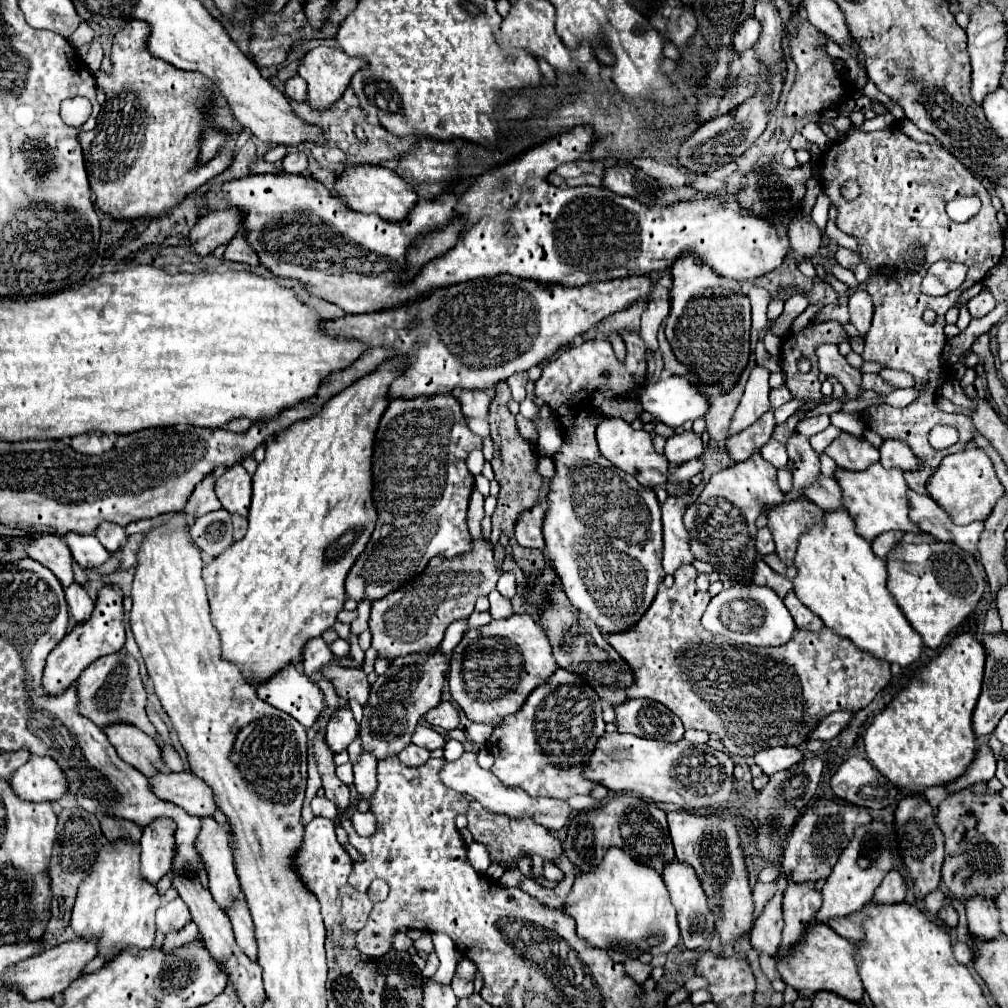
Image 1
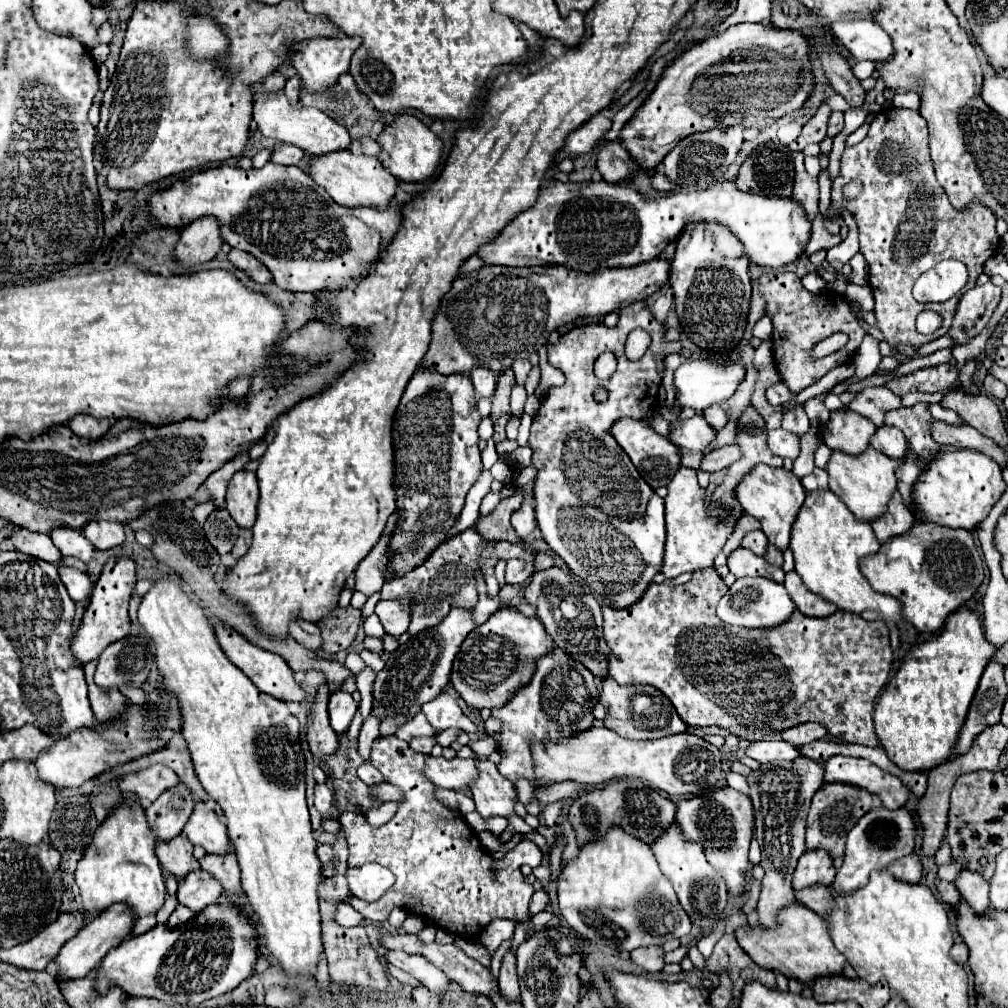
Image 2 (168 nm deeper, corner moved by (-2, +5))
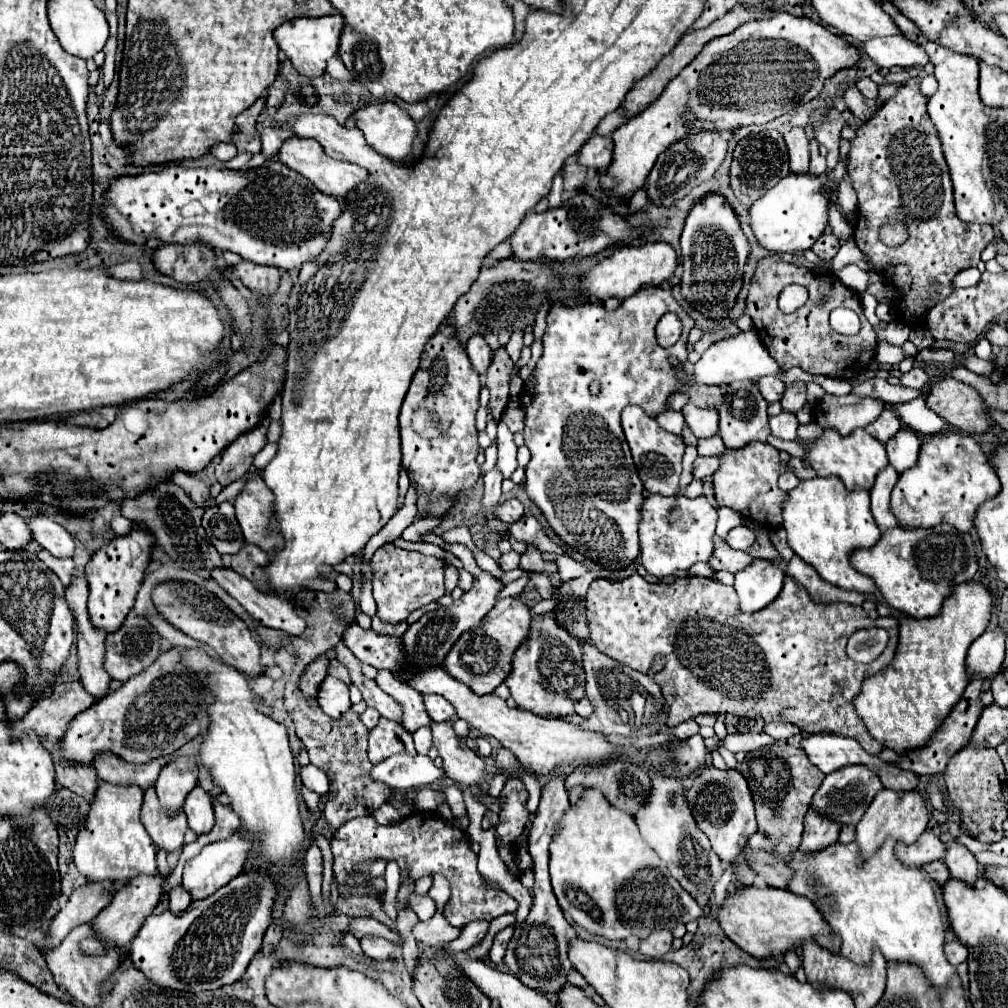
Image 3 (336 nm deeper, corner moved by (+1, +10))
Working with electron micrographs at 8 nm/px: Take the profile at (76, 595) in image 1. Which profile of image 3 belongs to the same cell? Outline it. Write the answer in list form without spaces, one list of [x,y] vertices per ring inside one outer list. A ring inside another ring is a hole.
[[[39,551],[37,557],[61,579],[63,585],[69,585],[71,577],[75,575],[75,563],[71,559],[61,559],[61,557],[53,557],[49,551]]]

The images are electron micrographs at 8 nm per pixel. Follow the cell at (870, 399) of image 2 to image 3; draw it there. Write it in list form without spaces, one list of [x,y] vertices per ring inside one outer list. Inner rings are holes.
[[[917,397],[909,403],[895,405],[895,413],[901,417],[905,425],[909,425],[913,431],[921,435],[937,435],[937,433],[947,431],[945,421],[941,421],[941,417],[937,417],[937,413],[933,413],[925,405],[923,397]]]

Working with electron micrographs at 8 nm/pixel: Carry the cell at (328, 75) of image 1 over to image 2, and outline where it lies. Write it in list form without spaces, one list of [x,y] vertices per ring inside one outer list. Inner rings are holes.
[[[342,36],[342,38],[314,38],[314,40],[308,40],[308,42],[300,42],[294,46],[294,68],[298,72],[298,76],[302,78],[304,82],[304,88],[312,94],[316,92],[324,92],[328,88],[332,88],[340,74],[348,72],[348,66],[350,66],[350,58],[352,54],[356,52],[356,48],[362,44],[362,38],[348,38],[348,36]]]

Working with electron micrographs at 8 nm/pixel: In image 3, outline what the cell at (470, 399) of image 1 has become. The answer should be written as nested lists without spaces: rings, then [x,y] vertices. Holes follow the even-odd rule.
[[[473,335],[469,337],[467,341],[467,353],[471,357],[471,363],[473,367],[477,369],[477,373],[483,377],[489,363],[491,363],[491,357],[493,357],[493,351],[489,349],[489,345],[485,343],[485,337],[483,335]]]

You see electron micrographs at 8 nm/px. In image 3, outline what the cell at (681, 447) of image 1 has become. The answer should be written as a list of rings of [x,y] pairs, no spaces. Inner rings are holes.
[[[687,403],[681,409],[681,413],[685,417],[685,423],[695,433],[697,439],[717,435],[717,409],[713,409],[713,407],[697,407],[693,403]]]

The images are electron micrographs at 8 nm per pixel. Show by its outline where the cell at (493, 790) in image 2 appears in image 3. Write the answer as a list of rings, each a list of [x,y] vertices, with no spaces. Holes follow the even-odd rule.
[[[435,721],[429,727],[433,733],[433,747],[437,747],[439,757],[443,759],[445,775],[459,785],[485,785],[485,779],[489,779],[485,773],[485,761],[469,747],[461,747],[453,727]]]

